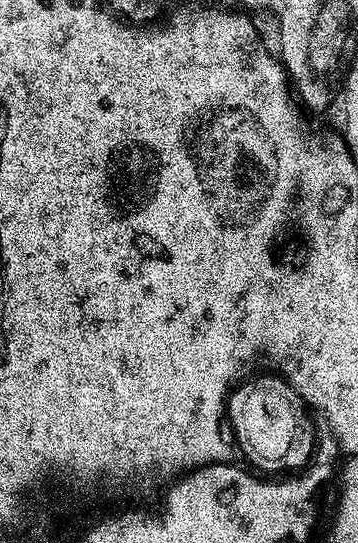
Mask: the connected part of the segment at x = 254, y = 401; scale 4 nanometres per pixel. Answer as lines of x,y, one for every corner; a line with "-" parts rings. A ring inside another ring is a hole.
274,373
238,385
226,402
226,417
229,424
232,423
241,451
264,471
296,471
311,460
316,442
314,425
307,412
307,406
292,385

